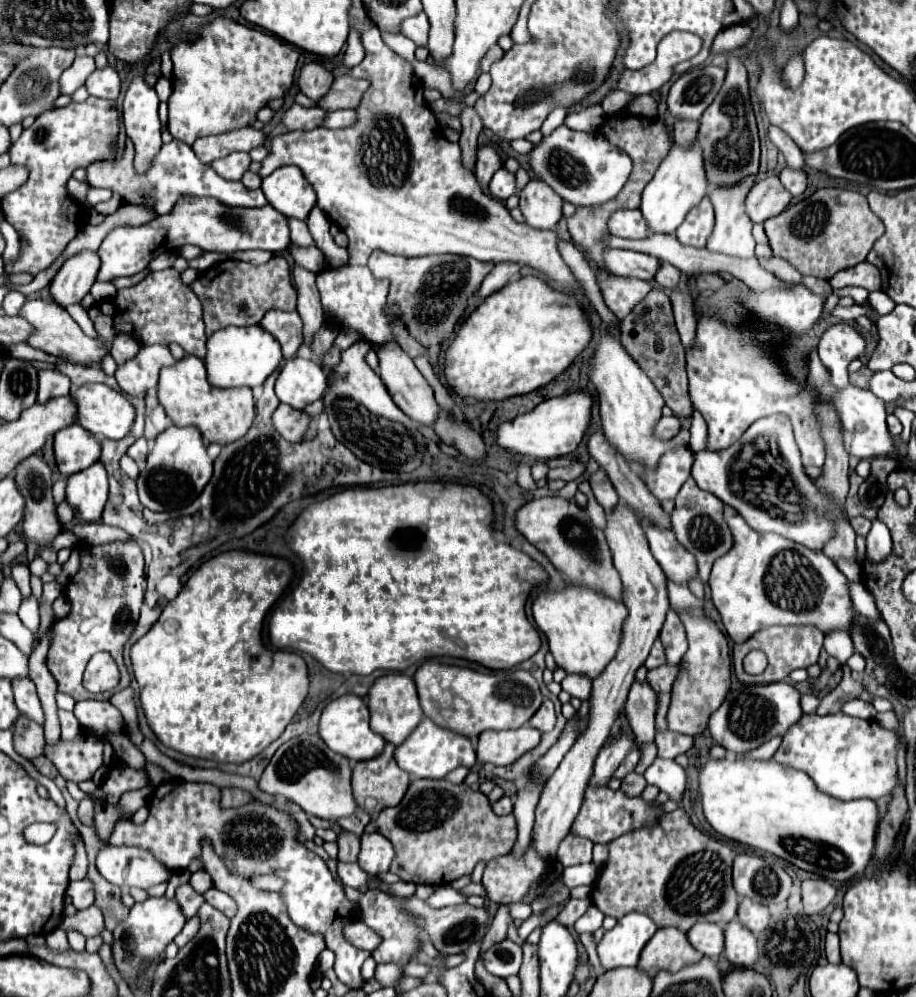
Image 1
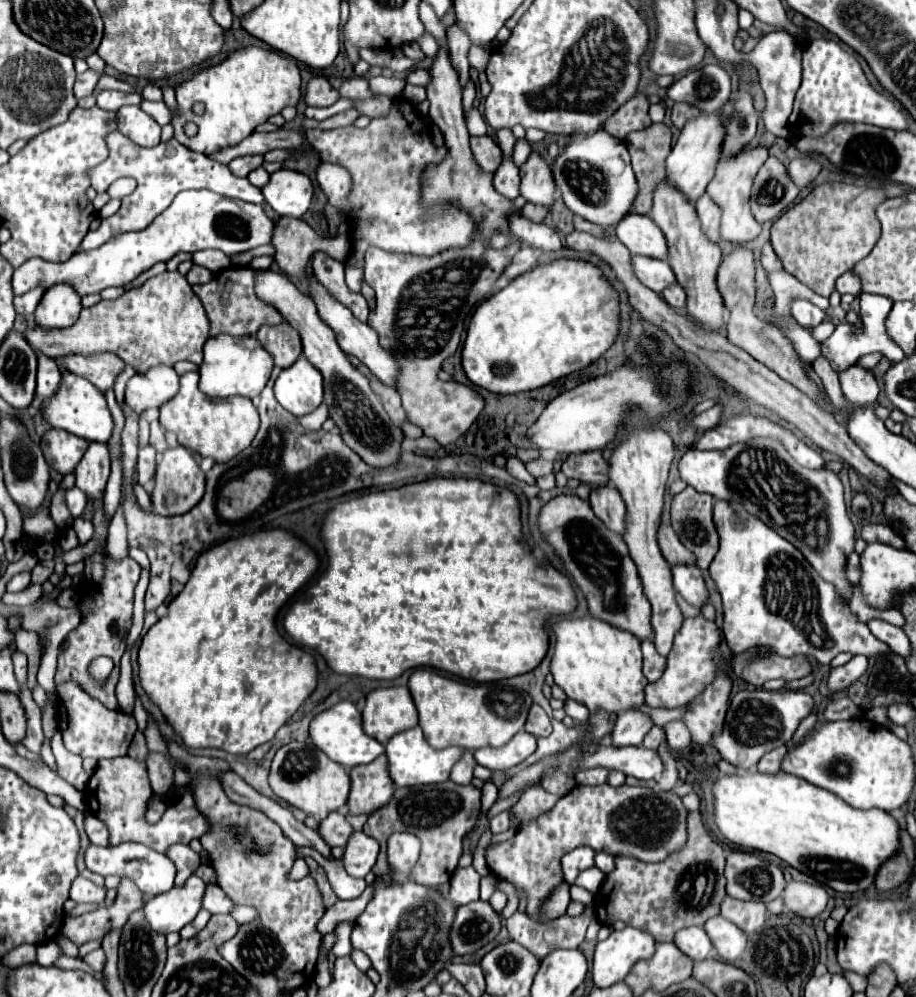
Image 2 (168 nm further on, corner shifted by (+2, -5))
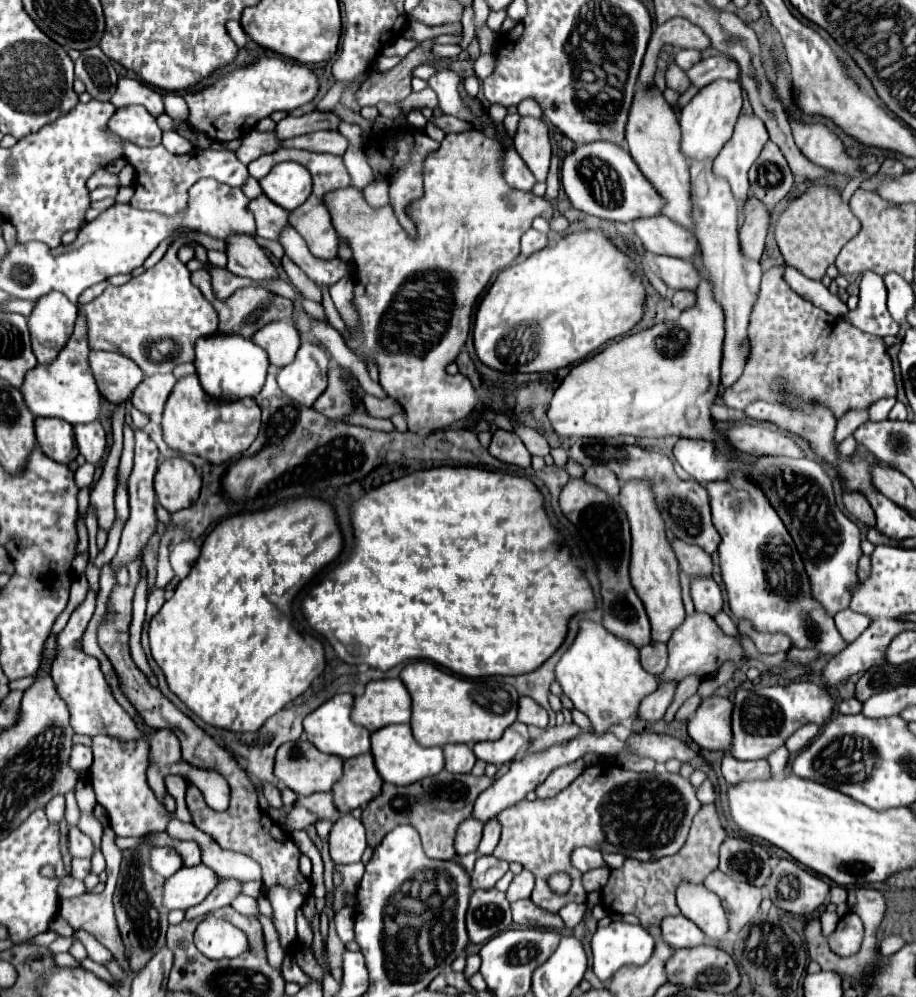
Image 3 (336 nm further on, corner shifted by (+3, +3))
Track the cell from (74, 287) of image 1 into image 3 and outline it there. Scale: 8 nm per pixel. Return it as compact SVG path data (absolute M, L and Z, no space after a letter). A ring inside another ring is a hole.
M50 293L36 301L36 307L28 317L28 327L38 363L48 363L62 351L72 335L76 313L76 305L60 293Z

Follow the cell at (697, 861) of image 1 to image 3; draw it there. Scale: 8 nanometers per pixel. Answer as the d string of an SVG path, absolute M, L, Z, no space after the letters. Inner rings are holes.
M702 805L692 821L692 829L684 847L670 857L662 857L656 861L636 861L626 859L626 863L618 869L610 871L610 879L602 889L602 905L614 913L634 913L644 927L660 925L660 921L668 915L680 915L676 905L676 887L680 881L702 883L708 873L718 867L718 849L726 839L726 831L718 819L714 805Z

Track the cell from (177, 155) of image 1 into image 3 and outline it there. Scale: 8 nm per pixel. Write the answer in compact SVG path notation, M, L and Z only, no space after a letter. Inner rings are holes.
M124 141L124 159L130 161L130 165L136 169L136 193L130 205L162 215L178 215L180 211L184 211L188 201L188 190L202 177L212 177L230 187L240 187L248 177L246 165L240 163L232 151L192 149L184 155L172 155L162 145L146 149Z

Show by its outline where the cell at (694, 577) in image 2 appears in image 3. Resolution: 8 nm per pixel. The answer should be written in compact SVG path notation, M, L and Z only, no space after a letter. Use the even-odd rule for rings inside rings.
M710 577L692 579L692 599L694 599L698 613L706 613L706 615L712 615L712 617L716 613L720 613L722 607L724 607L722 591L716 585L716 581L710 579Z

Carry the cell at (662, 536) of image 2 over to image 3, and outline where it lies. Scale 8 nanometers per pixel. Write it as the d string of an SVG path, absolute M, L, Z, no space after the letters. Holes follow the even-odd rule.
M678 539L672 541L672 549L676 553L676 559L680 563L680 569L692 577L692 575L712 575L712 559L706 551L702 551L700 547L696 545L688 545L688 543L682 543Z

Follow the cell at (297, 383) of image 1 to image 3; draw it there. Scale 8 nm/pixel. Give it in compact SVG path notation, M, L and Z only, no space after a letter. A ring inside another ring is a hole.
M304 341L296 353L294 363L280 369L280 389L298 403L312 407L328 387L328 361L330 357L322 347Z

